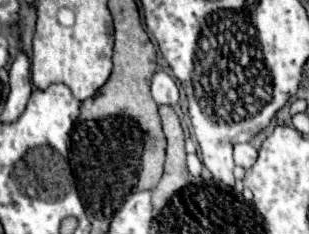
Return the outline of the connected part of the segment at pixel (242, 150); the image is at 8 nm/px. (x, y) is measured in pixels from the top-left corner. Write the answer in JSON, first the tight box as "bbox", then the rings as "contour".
{"bbox":[233,142,257,168],"contour":[[[243,142],[243,144],[235,146],[233,158],[235,158],[235,164],[239,164],[243,168],[251,168],[255,164],[255,160],[257,160],[257,150],[251,144]]]}

